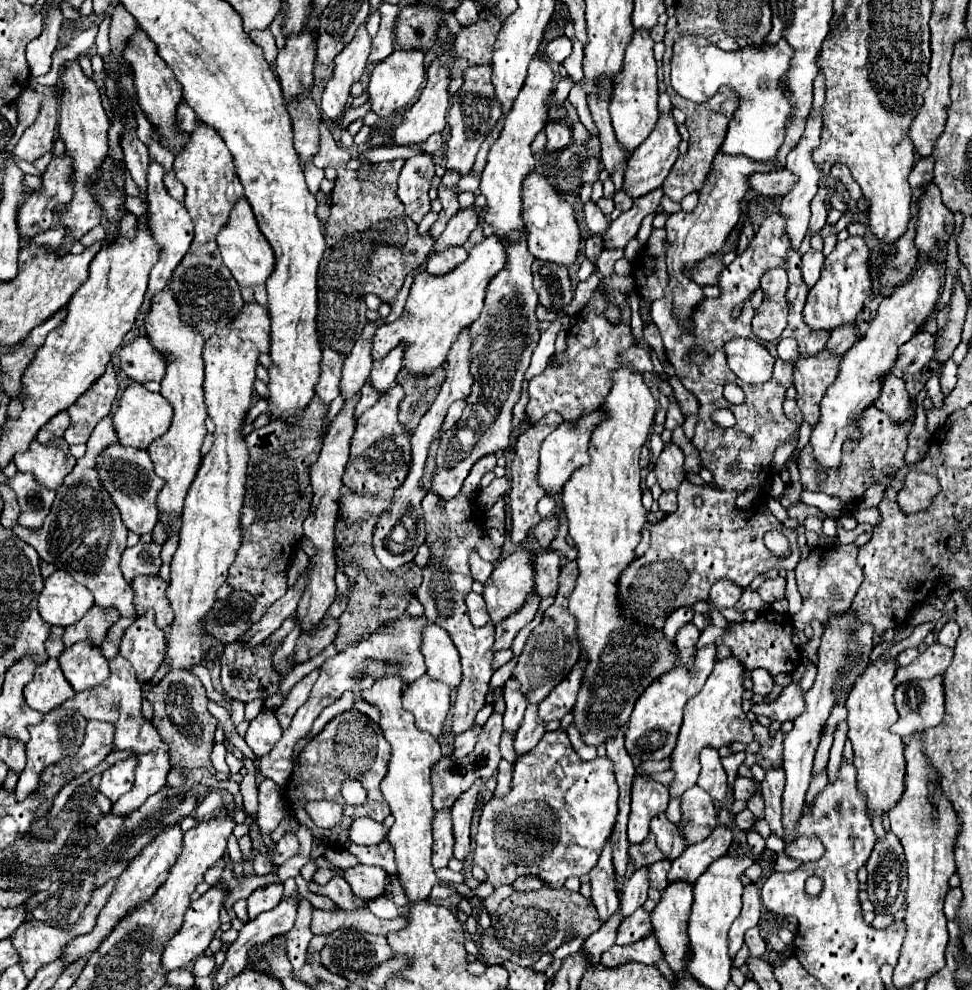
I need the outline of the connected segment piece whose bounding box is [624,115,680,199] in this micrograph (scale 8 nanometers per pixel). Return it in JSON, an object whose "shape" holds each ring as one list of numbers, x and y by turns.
{"shape":[[660,115,656,127,652,129,652,133,646,137,646,141,634,149,632,157,628,159,628,167,626,167,626,175,624,175,624,191,626,195,630,195,632,199,638,199,650,191,656,191,662,187,666,175,670,173,674,161,678,159,678,143,680,143,680,135,676,131,676,123,672,115]]}

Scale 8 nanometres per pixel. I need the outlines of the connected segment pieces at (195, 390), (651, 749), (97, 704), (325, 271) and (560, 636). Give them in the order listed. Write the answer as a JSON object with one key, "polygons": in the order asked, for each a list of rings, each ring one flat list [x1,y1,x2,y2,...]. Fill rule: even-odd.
{"polygons":[[[166,285,160,293,152,297,152,305,144,317,144,329,146,335,156,351,160,351,166,359,166,375,160,381,160,395,168,399,168,403,174,407,174,417,170,429,152,441,148,445,150,459,154,463,154,471,158,477,164,479,164,487,158,495,158,513,160,521,166,527,166,533,170,531,170,517,182,515,182,505,184,497,198,473,200,467,200,447,206,435,206,403,204,403,204,359,202,359,202,349,204,349,204,339,194,331,194,327,186,325,182,321,180,305,170,289]],[[712,643,698,651,692,671,678,665,678,669,674,669,674,673,668,673,666,677,654,681,654,685,650,685,650,689,646,689,646,693,642,693,642,697,638,699,638,705,634,705,634,713,632,713,632,717,626,725,626,733,624,733,626,751,630,753,632,759,662,761,662,759,670,757,670,753,674,749,674,741,678,739,678,729,682,725,684,705,690,697,694,697,702,689,714,663,716,663,716,645]],[[120,655,114,661,110,661,110,677,102,685,86,693,74,695,70,701,64,703,64,707,82,713,86,719,100,719,114,723,118,751,132,751,136,757,158,749,168,751,168,745,158,735,156,727,142,715,142,685,136,681,130,661,122,659]],[[322,123,322,137,320,137,320,151,314,157,314,165,334,165,338,177,336,187,330,195,330,219,324,223,324,239,326,239,326,253,320,261,318,271,318,333,320,333,320,345,322,345,322,377,316,385,316,397,330,405,332,399,340,395,340,377,342,377,342,363,350,349,354,347,354,341,360,337,366,319,366,303,364,295,374,293,384,303,390,303,396,293,400,291,406,275,418,267,424,265,424,261,430,257,430,251,434,247,432,237,418,235,418,225,412,219,400,219,404,215,404,205,398,201,397,180,405,163,401,158,394,161,386,161,374,164,375,171,370,177,362,177,358,171,346,173,346,153,348,149,338,147,332,133,328,131,326,123]],[[568,561,558,575,558,595,552,607,546,609,544,621,530,633,524,651,518,657,516,667,512,669,512,679,518,681,522,695,528,699,528,703,540,703,578,663,578,643,576,643,576,625,574,617,570,617,566,605,568,597,574,589,574,581,578,577,578,569,574,561]]]}

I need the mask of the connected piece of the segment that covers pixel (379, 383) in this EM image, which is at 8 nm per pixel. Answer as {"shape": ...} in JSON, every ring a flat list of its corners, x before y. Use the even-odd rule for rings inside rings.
{"shape":[[400,345,392,349,382,361,374,361,370,383,378,393,386,393,396,383,396,375,402,367,402,357,404,357,404,347]]}

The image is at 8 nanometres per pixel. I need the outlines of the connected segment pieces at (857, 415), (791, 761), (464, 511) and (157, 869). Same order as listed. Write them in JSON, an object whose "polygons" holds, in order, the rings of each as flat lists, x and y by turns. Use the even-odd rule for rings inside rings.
{"polygons":[[[922,261,918,271,906,283,902,283,888,297,882,299,878,313,870,321,864,337,854,343,854,347,850,349,850,353,846,353,846,357,842,357,838,377,830,385,830,389,826,389,826,395,820,403,820,419,812,427,812,435,810,435,812,457,818,469,818,483,822,483,824,473,828,469,840,467,844,443,862,439,858,421,862,419,864,409,872,407,874,401,878,399,878,393,882,389,882,379,894,367,898,357,898,347,902,345,902,341,908,341,936,309,940,289,942,289,940,267,930,261]],[[850,611,846,617,838,617,834,625,826,625,822,633,822,643,818,649,818,675,814,687,804,695,806,711,794,719,794,729,784,737,784,771,786,771,786,787,782,795,782,823,786,831,786,843,794,841,794,825,796,819,802,815,804,797,812,777,814,753,820,741,820,731,836,703,836,699,846,697,852,689,854,681,864,673,868,665,868,657,872,653,872,629,870,625,862,625],[850,629,856,629,854,635]],[[430,493,422,501,426,519,426,545,430,547,432,557,430,563,424,567,424,581,418,587,416,597,424,607,424,617,448,631,462,659,462,683,456,689,456,703,452,707,452,733,460,735,472,727,476,713,484,707,488,683,492,677,490,663,494,657,494,651,490,649,490,645,494,643,494,625,474,627,466,613,464,597,474,581,468,569,468,553,470,549,476,549,482,559,496,561,500,559,502,549,494,547,490,537,486,537,486,531,482,529,484,509,478,507,474,499,462,497,460,493,458,497,450,499,442,509,438,509,436,503,438,501,434,501]],[[172,825,170,829,166,829,166,833,162,833,162,837,158,837,158,841,154,841,154,845,150,845,150,849,144,849,142,857,136,857,132,863,130,863,130,869,126,869,126,873,122,873,122,877,118,877,118,883,108,899,108,903,104,905,102,913,98,915,98,921,96,921,96,927,82,935,82,937,76,937,74,941,70,941,64,949,62,949,62,963,64,967,72,965,74,961,86,957,88,953,96,951,100,947,100,943,110,935,110,931,128,915,132,913,136,907,140,907,142,903,146,903,154,891,158,889,158,885,162,881,166,881,166,869,170,869,170,865,174,863,174,857,178,857,178,853,182,851,182,831,180,831,180,825]]]}

